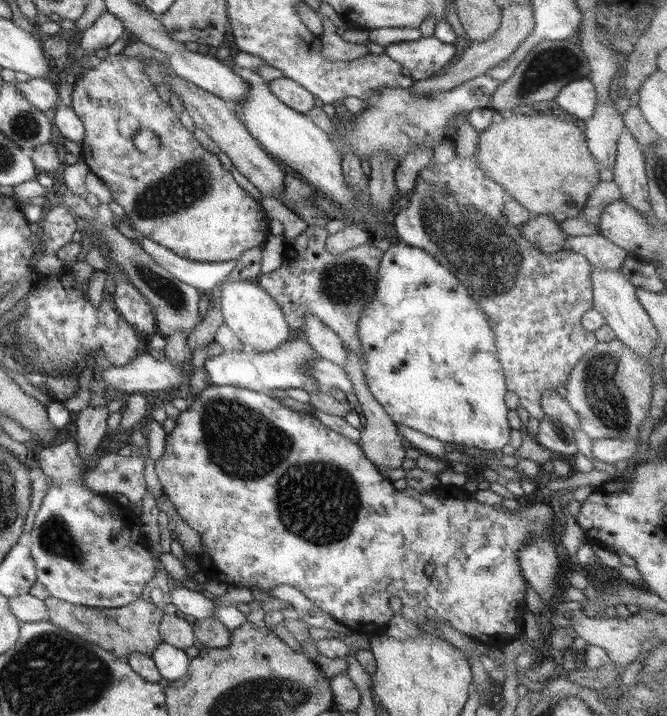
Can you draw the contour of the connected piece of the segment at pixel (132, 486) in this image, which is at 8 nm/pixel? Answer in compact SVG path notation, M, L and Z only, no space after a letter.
M118 453L100 454L96 460L94 468L86 470L82 477L84 487L91 492L106 496L114 496L116 493L122 493L133 504L133 512L139 515L143 508L141 506L142 499L145 497L147 486L144 479L144 460L142 457L134 455L122 456Z

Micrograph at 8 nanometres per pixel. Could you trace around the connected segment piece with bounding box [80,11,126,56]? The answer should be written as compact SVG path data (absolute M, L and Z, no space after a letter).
M105 11L92 27L82 30L80 46L88 55L93 56L98 49L110 47L117 42L123 34L126 35L126 31L118 16Z

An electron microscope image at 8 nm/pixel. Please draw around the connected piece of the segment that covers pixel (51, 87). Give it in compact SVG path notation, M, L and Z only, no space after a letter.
M31 79L27 82L16 82L22 95L42 112L53 115L58 106L62 105L60 87L46 79Z

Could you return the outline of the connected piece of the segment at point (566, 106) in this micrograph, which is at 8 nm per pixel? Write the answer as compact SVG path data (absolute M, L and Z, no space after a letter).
M589 77L580 78L566 84L554 102L574 118L588 122L594 115L597 105L597 95L592 80Z

